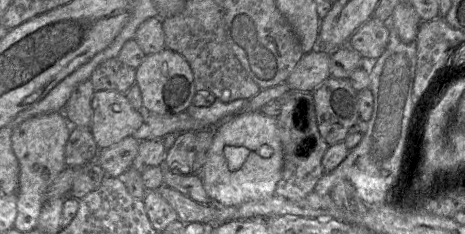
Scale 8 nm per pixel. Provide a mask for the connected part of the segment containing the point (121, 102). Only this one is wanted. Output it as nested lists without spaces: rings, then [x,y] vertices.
[[[117,90],[95,91],[92,98],[91,132],[99,149],[118,143],[142,125],[143,116],[124,93]]]

